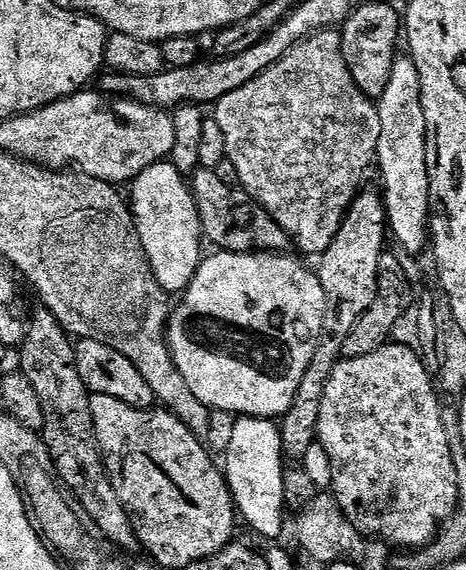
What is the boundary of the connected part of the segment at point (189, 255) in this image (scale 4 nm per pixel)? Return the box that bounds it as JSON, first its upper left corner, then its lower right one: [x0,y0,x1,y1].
[129,160,204,295]

